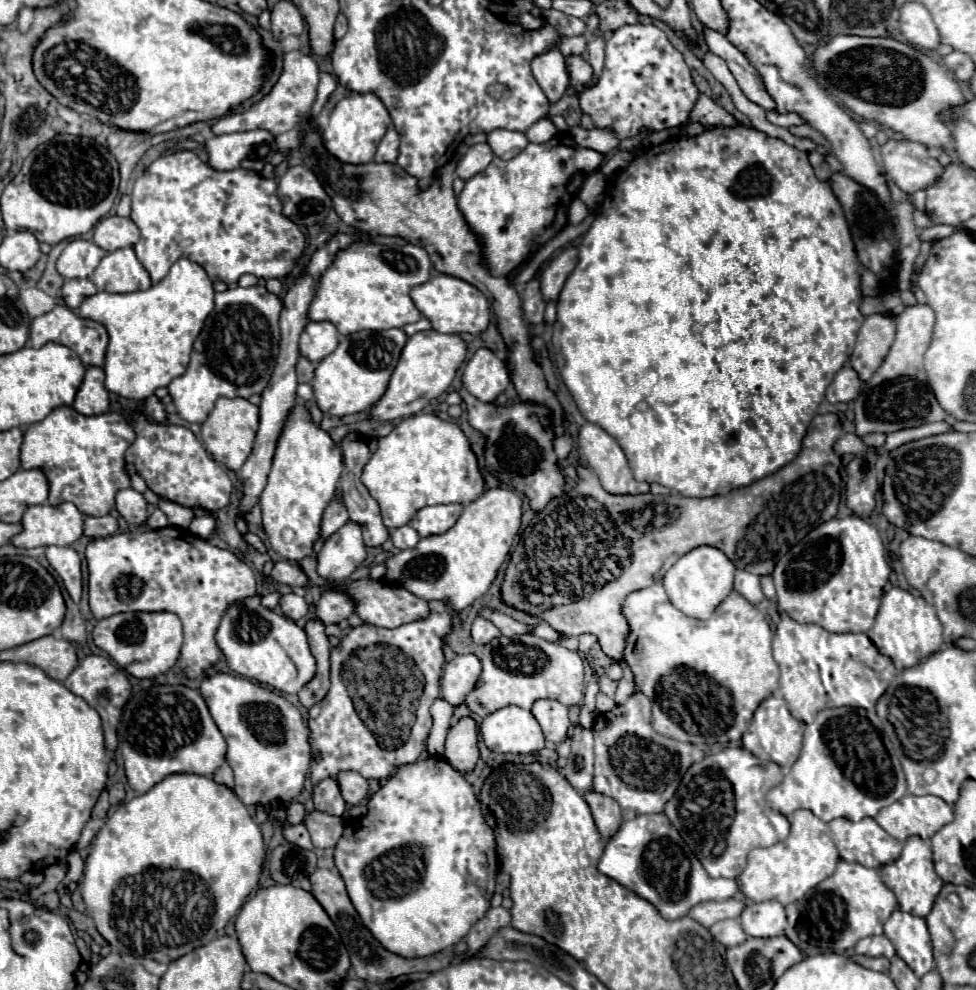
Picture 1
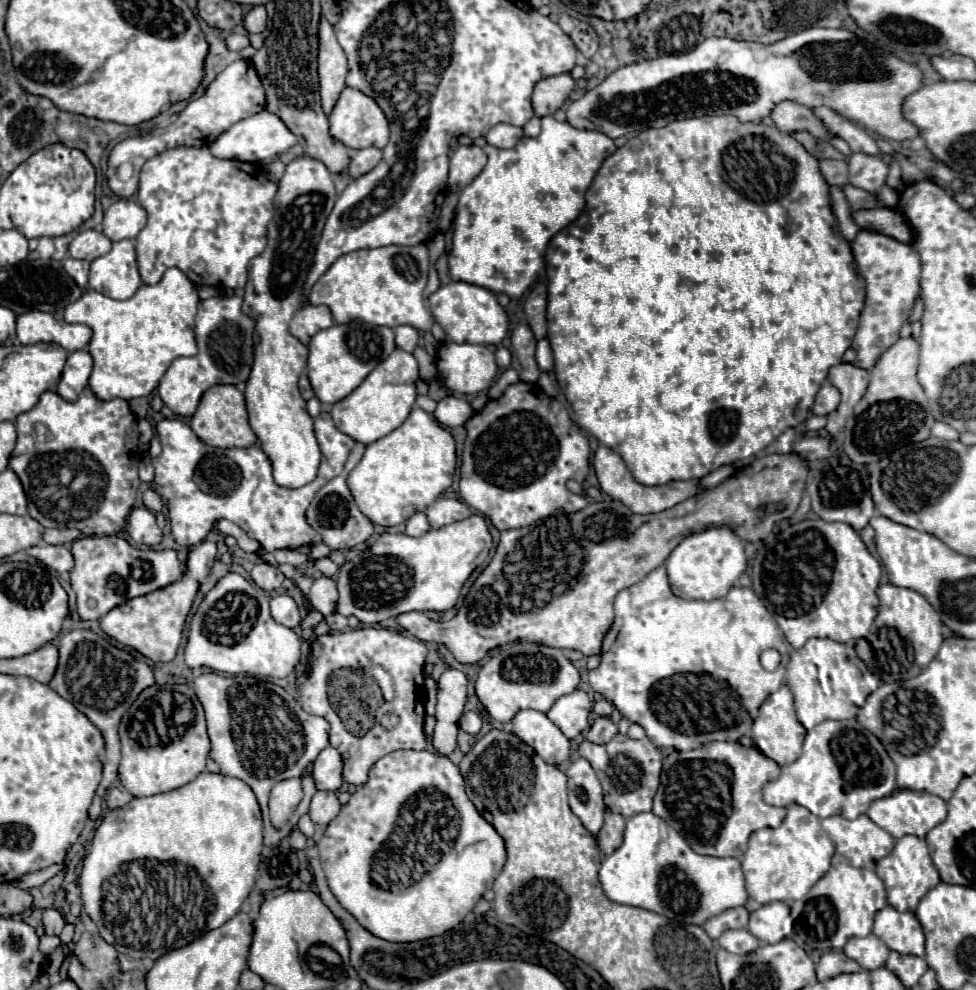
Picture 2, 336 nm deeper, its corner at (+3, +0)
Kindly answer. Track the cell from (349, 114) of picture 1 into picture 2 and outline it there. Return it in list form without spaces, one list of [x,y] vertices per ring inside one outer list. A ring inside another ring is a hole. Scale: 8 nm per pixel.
[[[345,86],[331,116],[329,116],[329,130],[331,136],[341,140],[347,148],[367,148],[367,146],[379,146],[385,148],[387,138],[389,138],[389,126],[383,110],[375,106],[375,100],[365,96],[363,92]]]

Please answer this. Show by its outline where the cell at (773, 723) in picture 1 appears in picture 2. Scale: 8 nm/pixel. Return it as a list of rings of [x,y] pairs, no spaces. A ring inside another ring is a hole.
[[[783,684],[775,694],[771,694],[763,706],[759,708],[759,716],[753,722],[753,744],[771,760],[775,760],[779,766],[787,766],[791,762],[795,762],[795,758],[799,758],[801,754],[801,746],[803,746],[803,738],[805,738],[805,728],[801,726],[801,722],[795,716],[795,708],[793,708],[793,694],[791,690]]]

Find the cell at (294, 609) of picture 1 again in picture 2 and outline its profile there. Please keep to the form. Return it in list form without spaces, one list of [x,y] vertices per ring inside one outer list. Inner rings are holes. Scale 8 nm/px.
[[[281,594],[281,596],[271,598],[271,616],[275,622],[279,622],[287,628],[295,628],[301,624],[299,608],[289,594]]]

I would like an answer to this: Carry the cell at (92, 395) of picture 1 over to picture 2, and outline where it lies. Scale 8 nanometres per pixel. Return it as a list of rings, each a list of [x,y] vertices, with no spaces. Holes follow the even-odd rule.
[[[77,350],[71,352],[71,356],[65,362],[65,368],[61,372],[59,384],[57,384],[57,394],[69,402],[73,402],[81,390],[87,386],[89,376],[93,370],[93,358],[87,350]]]

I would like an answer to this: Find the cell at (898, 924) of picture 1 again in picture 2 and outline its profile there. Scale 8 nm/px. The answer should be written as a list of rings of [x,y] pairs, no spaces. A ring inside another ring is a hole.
[[[885,906],[875,914],[873,934],[881,938],[889,950],[899,954],[925,954],[923,928],[913,912],[899,912],[895,906]]]

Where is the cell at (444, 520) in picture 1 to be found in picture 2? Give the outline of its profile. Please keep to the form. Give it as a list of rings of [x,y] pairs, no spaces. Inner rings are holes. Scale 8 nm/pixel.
[[[439,498],[427,508],[425,514],[429,518],[431,528],[441,528],[441,526],[447,526],[451,522],[469,518],[471,508],[465,502],[457,500],[457,498]]]

